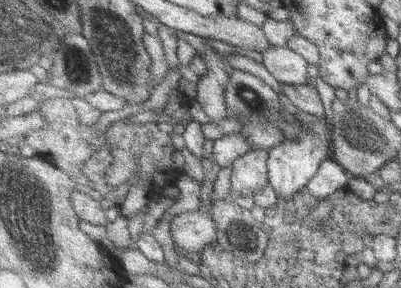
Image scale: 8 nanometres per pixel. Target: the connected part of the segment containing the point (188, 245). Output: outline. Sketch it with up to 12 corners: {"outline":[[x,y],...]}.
{"outline":[[210,211],[171,220],[173,246],[199,253],[217,241]]}

